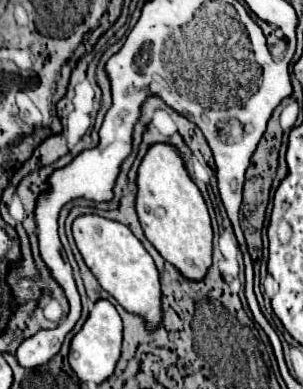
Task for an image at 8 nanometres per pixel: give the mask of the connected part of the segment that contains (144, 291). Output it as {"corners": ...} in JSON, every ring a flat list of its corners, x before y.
{"corners":[[89,214,73,222,73,236,77,248,83,254,85,264,91,268,101,288,109,292,127,312,143,318,149,332,157,330,163,322,159,274,153,258,143,248,143,244,131,234,131,230,127,230,127,226,119,222]]}

